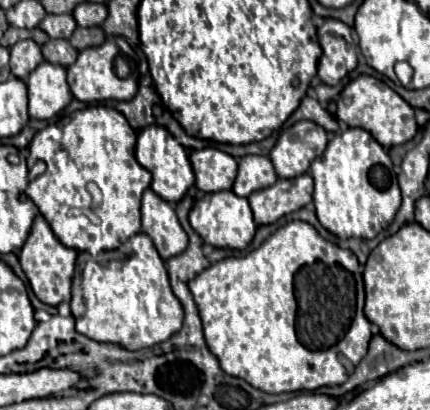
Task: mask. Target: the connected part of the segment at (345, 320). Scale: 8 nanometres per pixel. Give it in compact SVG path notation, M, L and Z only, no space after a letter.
M293 220L287 222L285 226L281 226L277 232L273 232L257 250L251 250L249 254L237 258L225 258L223 262L217 262L209 268L205 268L201 274L197 274L191 282L189 282L189 290L195 298L195 304L199 308L201 320L203 320L203 332L205 332L205 340L209 350L217 356L221 368L237 378L247 380L251 386L261 388L265 392L271 394L281 394L281 392L297 392L297 390L317 390L321 386L337 386L343 384L349 374L353 372L353 368L361 362L361 358L367 352L369 340L371 340L371 322L367 320L367 316L363 314L363 302L365 302L365 290L363 290L363 274L361 274L361 266L355 258L355 254L349 248L341 248L325 238L319 236L319 232L303 222L303 220Z

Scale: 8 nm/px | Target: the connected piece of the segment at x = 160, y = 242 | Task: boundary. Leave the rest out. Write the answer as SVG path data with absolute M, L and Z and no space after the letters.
M151 188L143 192L141 202L141 230L151 236L163 260L181 254L187 248L187 234L181 228L171 202L157 196Z

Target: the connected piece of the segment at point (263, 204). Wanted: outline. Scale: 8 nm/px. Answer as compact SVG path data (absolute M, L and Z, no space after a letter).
M301 174L295 178L279 178L273 186L261 188L249 196L249 204L255 216L255 222L273 224L281 216L299 210L311 202L313 178Z

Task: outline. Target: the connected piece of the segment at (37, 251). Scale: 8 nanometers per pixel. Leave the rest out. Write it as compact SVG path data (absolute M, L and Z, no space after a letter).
M39 214L31 226L29 238L25 240L23 248L19 250L19 262L29 280L31 290L35 292L35 296L41 302L45 302L49 306L57 306L61 302L71 300L71 276L73 276L73 268L75 268L75 258L77 258L77 252L73 248L63 246L57 240L57 236L53 234L47 220Z

